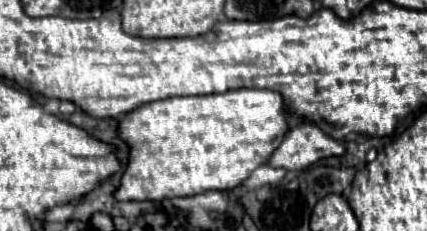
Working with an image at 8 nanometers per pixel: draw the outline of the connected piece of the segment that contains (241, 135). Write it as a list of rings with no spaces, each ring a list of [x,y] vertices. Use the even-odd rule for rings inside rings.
[[[241,88],[241,90],[229,90],[223,94],[207,94],[207,96],[177,96],[177,98],[165,98],[165,100],[157,100],[157,102],[149,102],[139,106],[137,110],[129,112],[121,122],[119,122],[119,136],[123,140],[127,140],[127,144],[131,146],[131,162],[125,168],[125,176],[121,178],[121,188],[115,192],[117,200],[165,200],[165,198],[179,198],[179,196],[197,196],[203,194],[207,190],[233,190],[237,186],[241,186],[255,168],[259,168],[261,164],[267,164],[269,158],[273,156],[273,152],[277,150],[277,146],[283,142],[285,134],[289,132],[289,118],[291,112],[285,110],[285,100],[279,92],[273,90],[257,90],[257,88]]]

